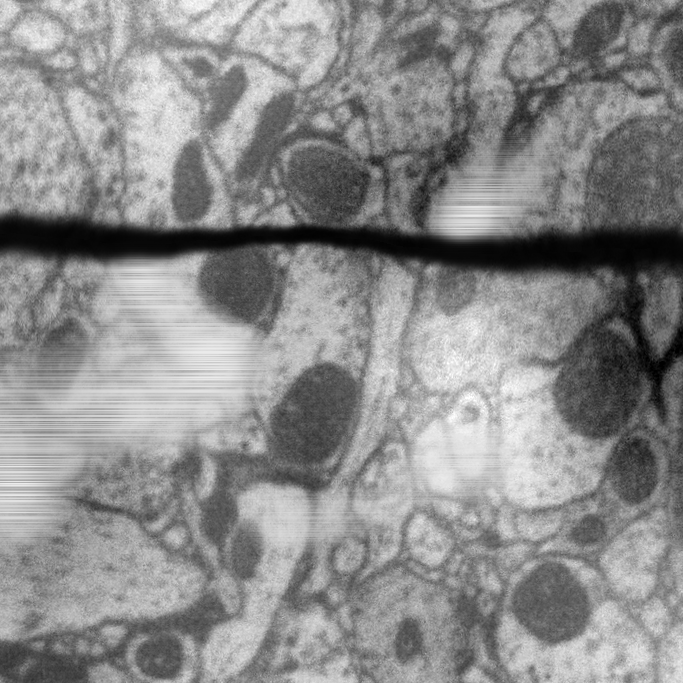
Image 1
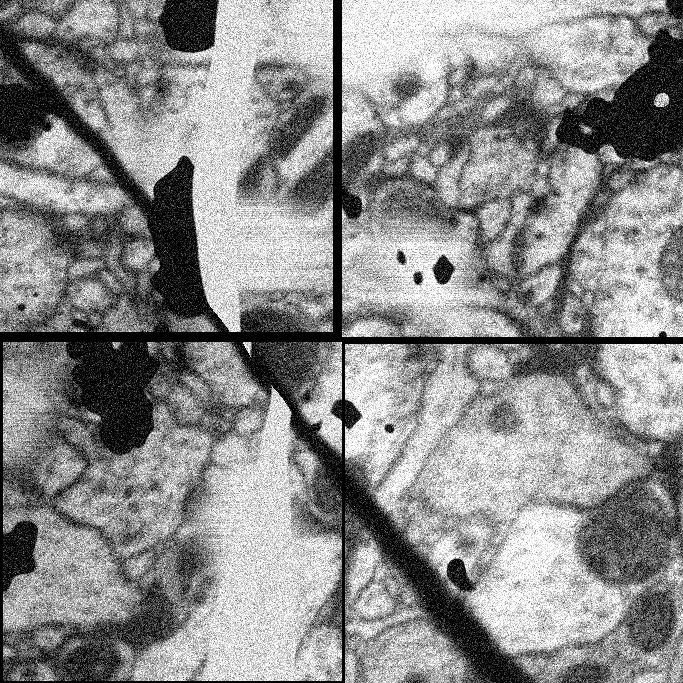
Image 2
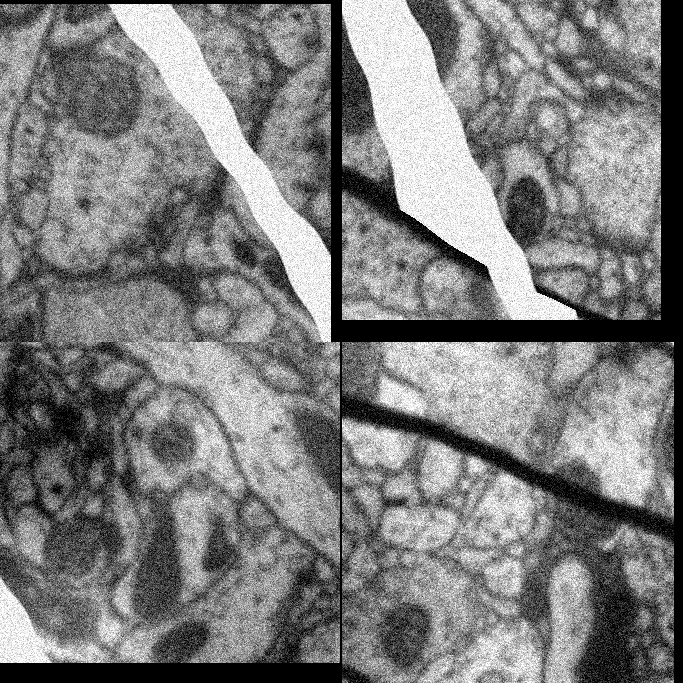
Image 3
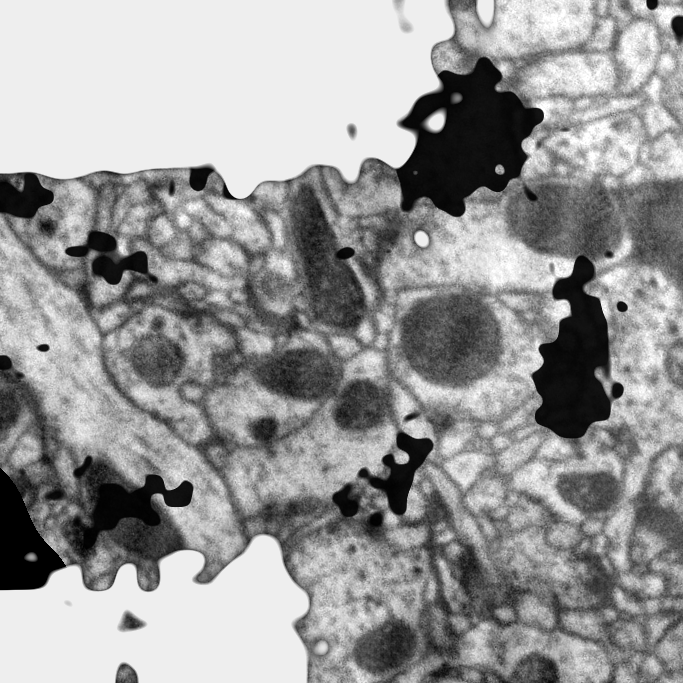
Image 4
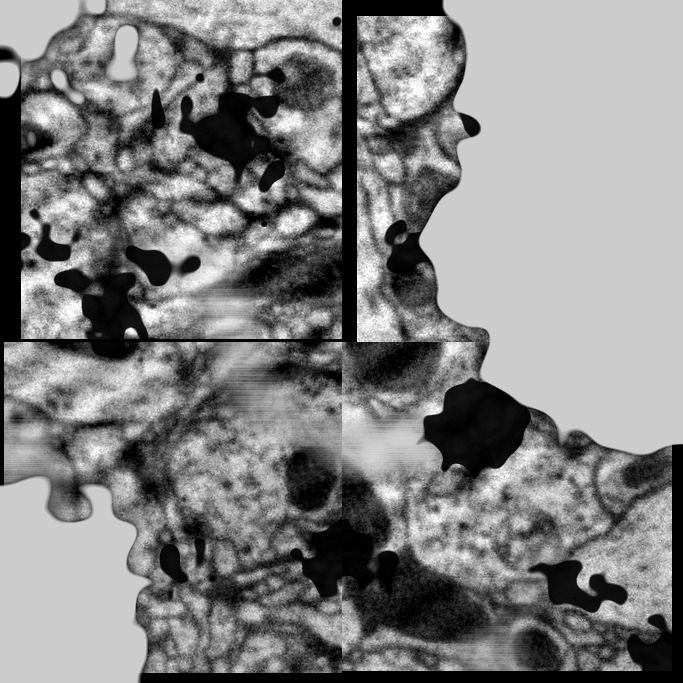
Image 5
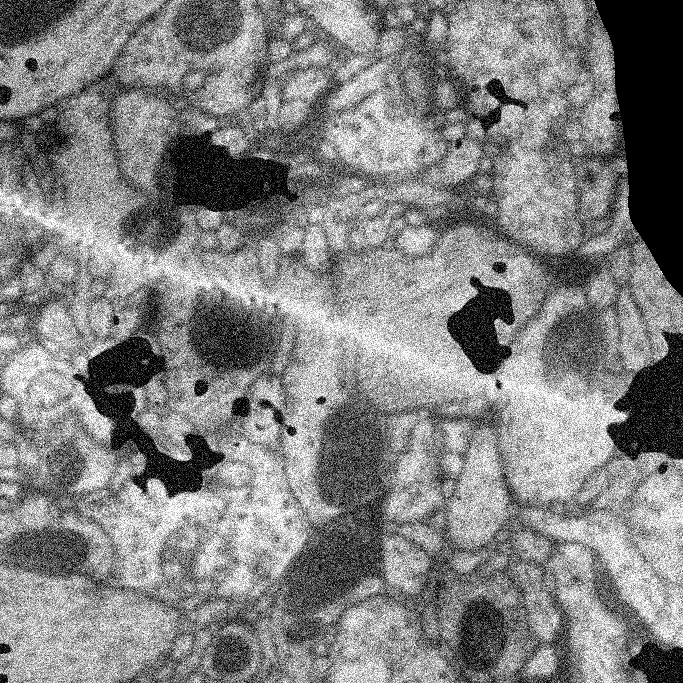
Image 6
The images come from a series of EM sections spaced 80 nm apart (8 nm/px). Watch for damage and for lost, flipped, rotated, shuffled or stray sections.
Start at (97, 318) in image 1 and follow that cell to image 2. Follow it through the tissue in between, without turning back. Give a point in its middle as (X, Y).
(121, 323)

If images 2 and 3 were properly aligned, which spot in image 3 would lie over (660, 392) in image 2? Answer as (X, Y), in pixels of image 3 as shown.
(72, 220)

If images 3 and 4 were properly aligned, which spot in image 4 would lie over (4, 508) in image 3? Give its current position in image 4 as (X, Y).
(251, 212)

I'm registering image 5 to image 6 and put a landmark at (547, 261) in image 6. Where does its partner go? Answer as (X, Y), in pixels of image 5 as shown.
(432, 121)

